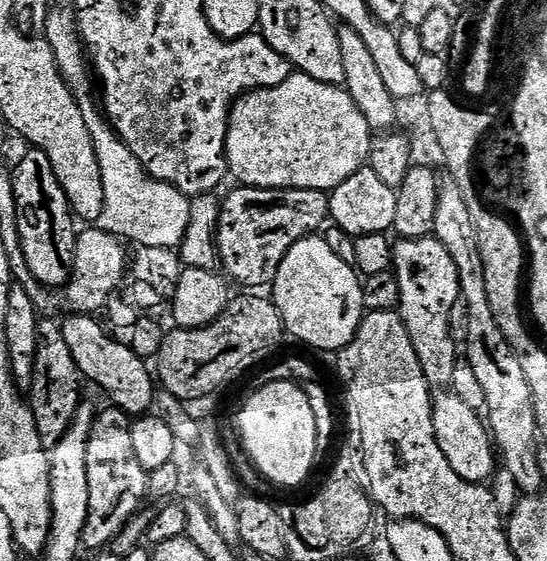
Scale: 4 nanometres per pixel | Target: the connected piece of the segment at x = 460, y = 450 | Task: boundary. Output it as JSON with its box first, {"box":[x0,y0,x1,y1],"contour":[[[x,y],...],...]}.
{"box":[432,392,498,483],"contour":[[[454,392],[433,393],[432,415],[436,439],[442,452],[446,452],[446,460],[450,460],[450,468],[454,468],[454,472],[458,472],[462,480],[487,483],[497,469],[498,454],[485,419]]]}

